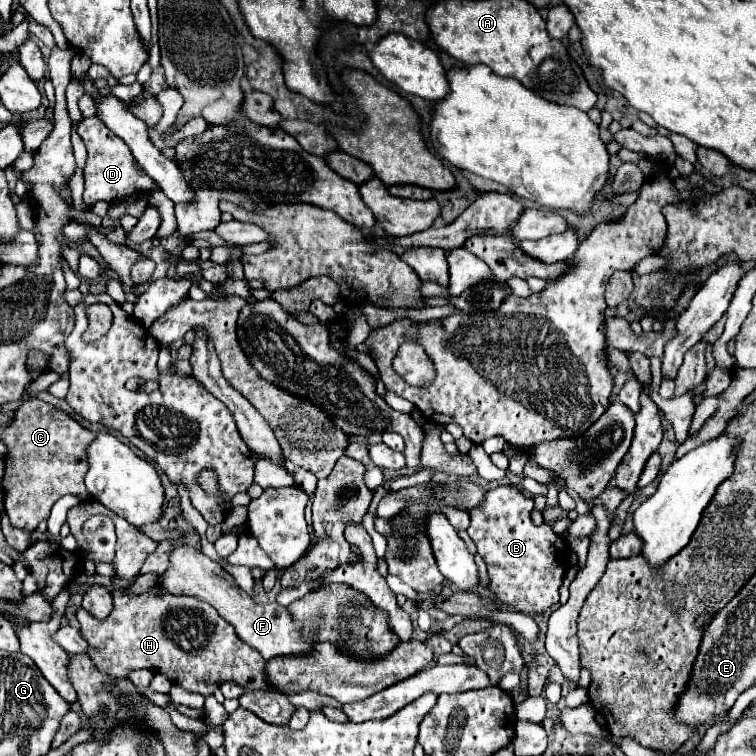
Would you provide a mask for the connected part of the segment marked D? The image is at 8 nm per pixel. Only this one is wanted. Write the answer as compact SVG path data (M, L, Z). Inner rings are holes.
M88 117L86 121L80 121L78 125L78 135L86 143L88 149L88 161L84 167L84 207L90 209L96 201L116 201L126 195L136 195L136 193L150 193L158 189L158 185L144 175L144 169L136 163L136 159L130 153L130 147L122 143L98 117Z

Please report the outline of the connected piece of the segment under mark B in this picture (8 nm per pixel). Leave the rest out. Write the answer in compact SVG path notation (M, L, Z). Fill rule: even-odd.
M500 485L486 493L484 507L470 513L468 535L488 565L494 599L516 607L516 611L544 613L558 603L558 589L570 567L570 549L566 547L566 541L552 531L552 523L566 517L566 511L558 505L552 509L546 507L544 525L534 525L530 515L532 499L524 497L522 491L512 485Z

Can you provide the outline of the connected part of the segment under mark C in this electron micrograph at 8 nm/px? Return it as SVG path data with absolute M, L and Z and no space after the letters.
M24 401L24 405L16 411L14 421L4 429L2 441L10 449L10 453L4 457L6 471L2 479L2 489L4 489L4 505L6 505L4 509L6 509L6 515L10 517L12 527L32 533L40 521L48 519L52 505L62 495L72 493L72 495L80 495L82 501L90 499L84 487L84 475L86 475L86 447L94 441L94 433L78 425L66 413L58 411L56 407L44 401Z

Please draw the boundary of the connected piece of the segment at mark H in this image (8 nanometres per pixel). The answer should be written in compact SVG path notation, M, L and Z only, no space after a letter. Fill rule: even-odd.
M160 583L146 593L134 595L114 589L114 609L106 619L94 619L86 609L76 609L80 631L88 641L88 657L94 665L114 679L128 677L134 669L150 669L166 675L186 691L212 695L224 681L234 681L246 689L274 689L266 681L266 663L258 651L242 643L234 627L220 617L210 603L172 595Z

